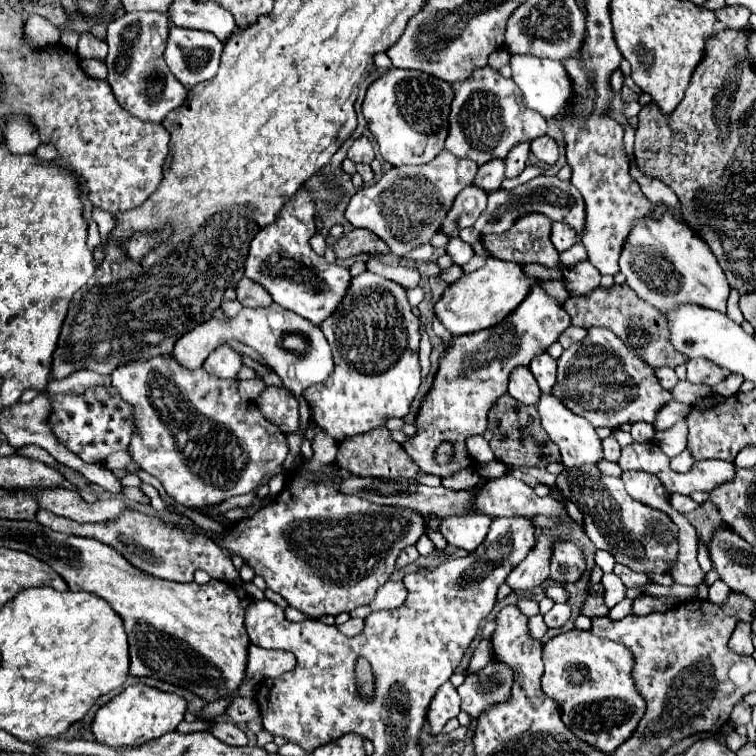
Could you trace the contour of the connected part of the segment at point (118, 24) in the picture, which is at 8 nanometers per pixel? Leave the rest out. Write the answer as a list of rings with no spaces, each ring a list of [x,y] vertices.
[[[157,11],[125,13],[107,27],[107,45],[109,45],[109,55],[105,59],[109,71],[107,83],[111,85],[115,99],[125,111],[151,123],[161,123],[169,111],[185,103],[189,93],[187,87],[179,85],[179,81],[171,77],[171,71],[163,61],[167,31],[169,21],[165,15]]]

